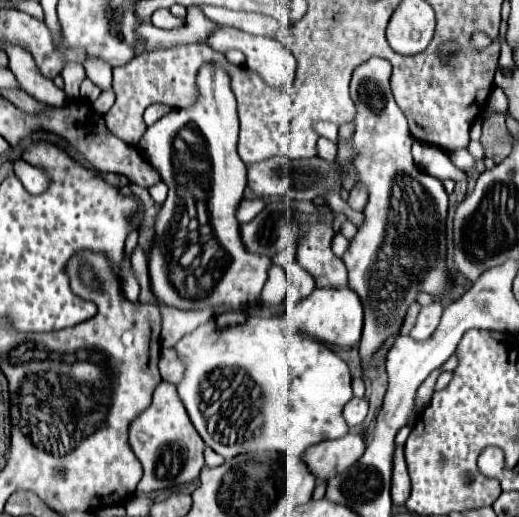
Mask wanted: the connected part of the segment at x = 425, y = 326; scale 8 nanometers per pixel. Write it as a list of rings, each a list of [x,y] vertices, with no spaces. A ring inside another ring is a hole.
[[[436,299],[432,305],[422,307],[422,311],[420,311],[420,315],[418,315],[418,321],[416,321],[416,327],[412,329],[410,337],[416,339],[416,341],[428,339],[430,333],[434,333],[434,329],[438,327],[440,317],[442,317],[442,305],[440,305],[440,301]]]

